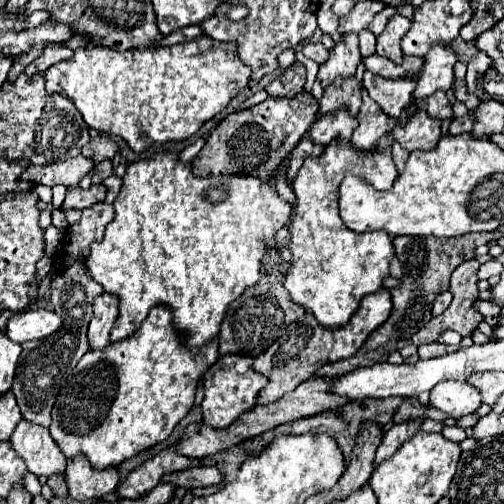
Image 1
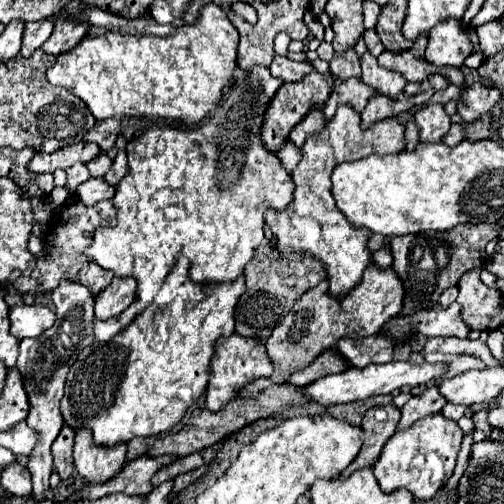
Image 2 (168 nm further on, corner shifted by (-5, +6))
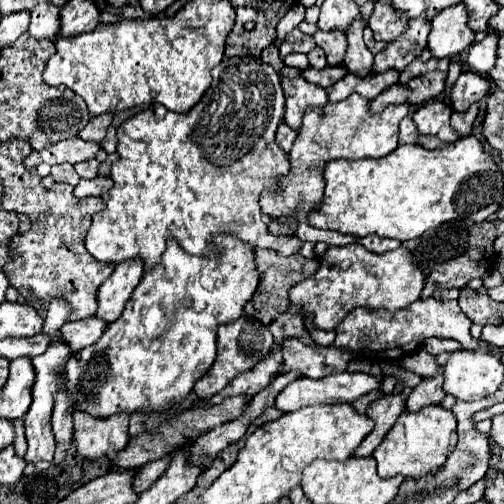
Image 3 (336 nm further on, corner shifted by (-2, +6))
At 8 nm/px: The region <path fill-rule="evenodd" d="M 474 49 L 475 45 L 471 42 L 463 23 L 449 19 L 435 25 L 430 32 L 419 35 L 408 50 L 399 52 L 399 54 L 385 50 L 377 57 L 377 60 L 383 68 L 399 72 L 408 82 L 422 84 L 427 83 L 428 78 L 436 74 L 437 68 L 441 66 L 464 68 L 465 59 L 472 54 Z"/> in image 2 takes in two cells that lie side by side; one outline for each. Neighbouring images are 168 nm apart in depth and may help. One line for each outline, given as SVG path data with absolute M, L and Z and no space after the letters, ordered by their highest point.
M444 20L428 32L425 60L436 66L464 68L464 61L471 55L475 45L471 42L467 28L456 20Z
M428 33L419 35L417 40L413 41L408 50L399 52L399 54L395 54L396 52L390 52L388 50L382 52L377 57L378 64L387 70L399 72L399 74L404 76L404 79L407 79L408 82L414 82L415 84L427 83L428 78L437 73L436 66L428 64L427 60L425 60L425 49L427 47L427 43Z

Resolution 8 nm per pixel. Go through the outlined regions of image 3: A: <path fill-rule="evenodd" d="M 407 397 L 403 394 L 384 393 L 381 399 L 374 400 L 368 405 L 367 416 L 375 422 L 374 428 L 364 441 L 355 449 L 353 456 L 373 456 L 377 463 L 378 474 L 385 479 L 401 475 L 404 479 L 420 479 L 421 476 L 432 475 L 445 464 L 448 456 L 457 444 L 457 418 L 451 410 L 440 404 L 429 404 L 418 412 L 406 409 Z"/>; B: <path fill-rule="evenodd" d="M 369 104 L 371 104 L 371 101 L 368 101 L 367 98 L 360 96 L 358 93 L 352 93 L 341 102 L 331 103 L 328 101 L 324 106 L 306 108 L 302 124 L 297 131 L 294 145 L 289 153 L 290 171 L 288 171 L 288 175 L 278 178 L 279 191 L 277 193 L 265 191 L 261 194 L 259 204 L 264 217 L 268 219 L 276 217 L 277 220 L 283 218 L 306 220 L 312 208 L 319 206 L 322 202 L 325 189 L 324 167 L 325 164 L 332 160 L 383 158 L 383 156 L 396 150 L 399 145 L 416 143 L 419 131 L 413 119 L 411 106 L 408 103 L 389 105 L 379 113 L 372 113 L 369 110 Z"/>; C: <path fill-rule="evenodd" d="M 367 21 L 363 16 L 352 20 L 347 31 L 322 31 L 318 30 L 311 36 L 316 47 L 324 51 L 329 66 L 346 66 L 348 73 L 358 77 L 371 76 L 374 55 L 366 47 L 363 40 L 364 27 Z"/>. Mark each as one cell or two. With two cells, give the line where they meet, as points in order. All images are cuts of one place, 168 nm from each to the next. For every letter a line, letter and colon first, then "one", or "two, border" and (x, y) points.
A: two, border (404, 408), (374, 448), (371, 453), (372, 455)
B: two, border (410, 112), (398, 123), (399, 144)
C: two, border (345, 31), (347, 46), (343, 53), (343, 64)

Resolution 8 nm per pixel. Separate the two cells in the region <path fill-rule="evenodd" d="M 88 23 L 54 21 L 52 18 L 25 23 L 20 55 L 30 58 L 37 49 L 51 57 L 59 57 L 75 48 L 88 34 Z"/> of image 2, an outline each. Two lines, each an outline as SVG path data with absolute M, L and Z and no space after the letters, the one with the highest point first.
M52 18L25 23L20 55L23 58L30 58L37 49L41 49L43 43L53 33L53 27L54 19Z
M54 21L53 33L43 43L41 50L51 57L59 57L75 48L88 34L88 23L76 21Z

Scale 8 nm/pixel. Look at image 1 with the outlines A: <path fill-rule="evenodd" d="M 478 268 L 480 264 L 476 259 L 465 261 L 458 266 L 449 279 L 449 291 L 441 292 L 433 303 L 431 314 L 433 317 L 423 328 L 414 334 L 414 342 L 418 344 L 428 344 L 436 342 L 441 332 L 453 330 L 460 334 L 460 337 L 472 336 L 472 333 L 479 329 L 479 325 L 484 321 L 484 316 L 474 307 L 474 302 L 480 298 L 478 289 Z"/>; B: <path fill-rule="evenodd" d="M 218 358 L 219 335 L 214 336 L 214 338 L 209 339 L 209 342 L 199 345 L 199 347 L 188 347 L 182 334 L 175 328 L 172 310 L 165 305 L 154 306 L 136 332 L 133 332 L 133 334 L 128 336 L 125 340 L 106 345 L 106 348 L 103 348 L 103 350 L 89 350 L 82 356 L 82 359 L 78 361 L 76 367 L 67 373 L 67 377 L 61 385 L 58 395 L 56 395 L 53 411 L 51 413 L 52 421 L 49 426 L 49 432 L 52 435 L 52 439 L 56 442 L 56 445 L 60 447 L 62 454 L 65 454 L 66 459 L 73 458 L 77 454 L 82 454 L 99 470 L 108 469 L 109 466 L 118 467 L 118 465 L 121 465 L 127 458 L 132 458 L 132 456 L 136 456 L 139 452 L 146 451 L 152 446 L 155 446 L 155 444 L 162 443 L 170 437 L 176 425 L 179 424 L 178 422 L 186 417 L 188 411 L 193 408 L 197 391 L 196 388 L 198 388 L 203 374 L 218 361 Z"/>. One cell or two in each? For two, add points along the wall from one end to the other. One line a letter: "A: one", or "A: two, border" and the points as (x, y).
A: two, border (449, 290), (452, 297), (449, 304), (441, 313), (433, 317)
B: one

